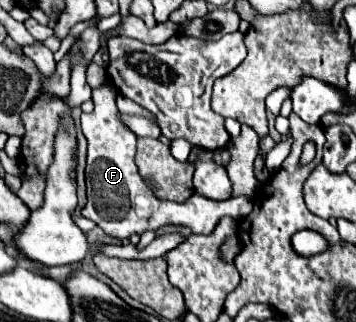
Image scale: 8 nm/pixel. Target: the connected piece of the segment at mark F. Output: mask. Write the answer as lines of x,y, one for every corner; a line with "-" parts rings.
107,84
93,88
93,104
95,110
91,114
81,114
81,130
89,142
87,152
87,206
83,208
83,216
93,220
103,232
113,238
125,240
131,234
143,234
147,230
159,230
161,226
187,226
193,234
211,234
221,216
243,218
253,210
253,200
249,196
229,198
225,202
213,202
203,198
201,194
193,194
185,202
169,202
157,200
151,188
135,168
135,152
137,152
137,134
131,132
119,118
119,110
115,106
117,92

